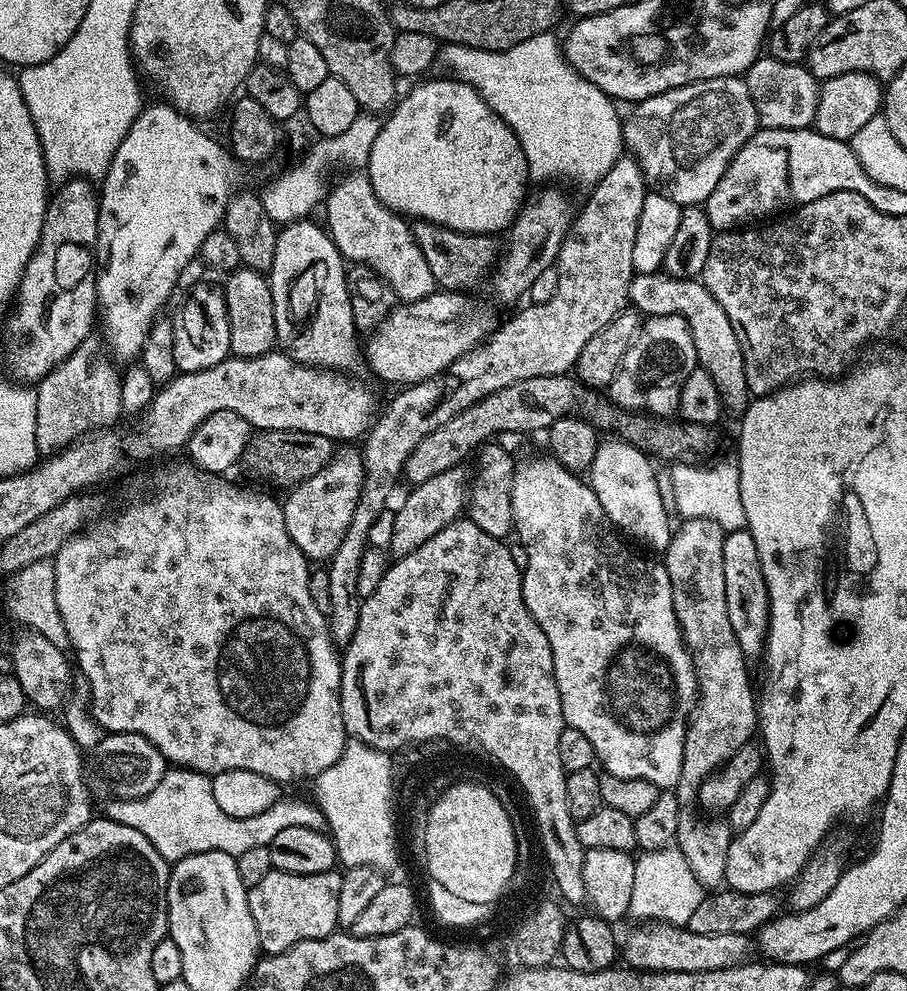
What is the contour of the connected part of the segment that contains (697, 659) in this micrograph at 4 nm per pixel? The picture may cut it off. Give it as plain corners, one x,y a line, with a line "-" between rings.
684,520
673,531
670,546
662,554
664,569
670,574
674,614
680,623
680,633
684,636
684,645
692,655
692,665
696,671
696,686
698,695
696,705
688,718
688,729
684,735
682,750
682,774
674,789
681,811
678,830
676,831
675,847
690,862
690,870
694,870
694,878
705,890
716,890
725,883
726,854
730,850
730,842
734,838
732,827
727,819
708,818
699,820
694,813
688,812
688,807
697,803
700,794
700,784
726,763
744,744
749,743
757,735
758,696
752,693
752,680
748,677
748,664
744,652
738,646
738,638
734,634
734,626
730,626
730,614
726,610
726,574
722,574
722,546
725,532
709,520

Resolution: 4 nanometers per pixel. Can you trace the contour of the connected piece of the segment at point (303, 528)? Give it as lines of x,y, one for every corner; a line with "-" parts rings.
337,451
333,458
318,474
306,478
295,485
283,497
282,507
286,518
286,530
312,562
331,561
334,550
342,546
342,538
346,538
346,526
350,526
350,518
354,518
354,506
358,506
358,498
364,482
364,457
359,451

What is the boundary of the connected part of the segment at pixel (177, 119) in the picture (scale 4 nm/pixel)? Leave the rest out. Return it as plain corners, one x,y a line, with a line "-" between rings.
159,102
160,104
152,104
145,107
138,114
138,118
132,125
130,126
130,134
126,134
126,138
122,138
122,146
118,146
118,150
114,154
114,158
112,159
112,165
110,166
110,170
105,174
102,187
104,189
99,189
98,192
98,203
100,206
100,213
98,214
98,226
96,227
96,254
99,257
100,261
98,264
98,271
96,273
96,302
98,305
98,320
102,325
104,323
104,332
102,331
102,339
111,355
115,357
117,361
120,360
132,360
135,361
141,350
144,348
144,343
148,338
148,332
152,329
152,325
156,323
158,317
161,315
160,307
163,306
164,303
167,302
168,299
172,296
172,291
177,291
178,285
180,283
180,271
184,269
186,266
186,262
190,262
191,260
197,259
200,255
200,247
202,246
202,242
206,238
206,234
210,234
216,228
221,227
222,221
224,219
224,211
226,210
226,206
228,205
228,201
230,197
233,195
234,189
232,189
232,164
234,165
233,157
230,155
229,149
225,147
223,143
220,144
215,140
212,136
207,136
206,133
203,132
202,129
199,128
199,123
193,122
189,117
185,116
183,112
178,111
176,108
173,108
171,104
167,102

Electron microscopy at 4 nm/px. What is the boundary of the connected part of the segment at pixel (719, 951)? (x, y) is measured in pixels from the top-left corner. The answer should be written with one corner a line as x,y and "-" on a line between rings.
644,922
628,937
622,940
622,960
633,970
646,972
705,972
706,970
722,970
733,968
749,959
748,951
753,951
749,937
745,934
694,934
687,926
679,924
661,924
659,922

